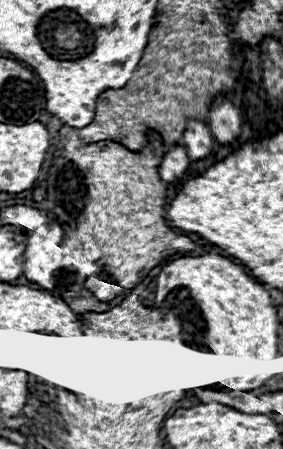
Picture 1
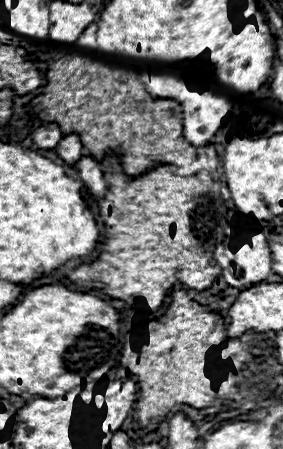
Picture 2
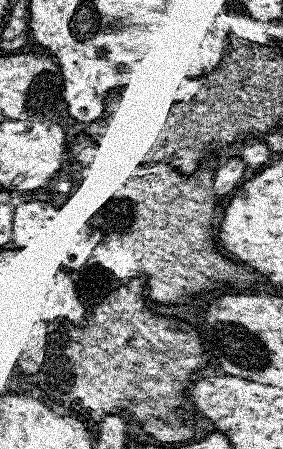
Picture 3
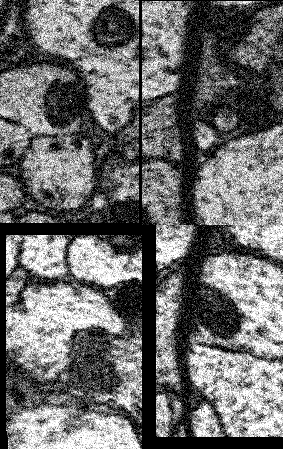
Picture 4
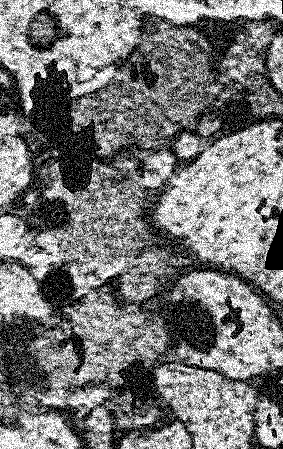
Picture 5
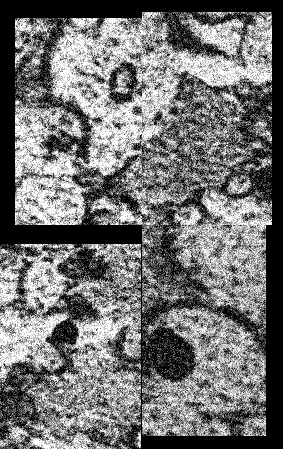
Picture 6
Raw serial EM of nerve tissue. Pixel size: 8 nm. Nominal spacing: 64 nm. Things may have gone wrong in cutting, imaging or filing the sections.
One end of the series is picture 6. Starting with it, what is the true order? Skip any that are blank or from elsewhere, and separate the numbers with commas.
6, 5, 4, 3, 2, 1

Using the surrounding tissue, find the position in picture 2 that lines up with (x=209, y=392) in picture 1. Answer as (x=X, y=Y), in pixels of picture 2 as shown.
(x=96, y=365)

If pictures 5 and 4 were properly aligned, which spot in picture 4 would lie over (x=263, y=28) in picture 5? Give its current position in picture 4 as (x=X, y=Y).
(x=276, y=15)

